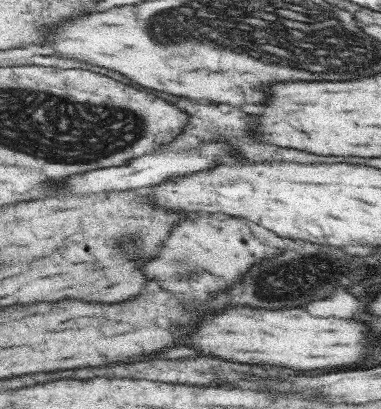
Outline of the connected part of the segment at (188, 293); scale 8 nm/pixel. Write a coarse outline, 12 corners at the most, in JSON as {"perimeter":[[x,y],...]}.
{"perimeter":[[191,213],[147,277],[179,297],[229,287],[284,251],[245,219]]}

